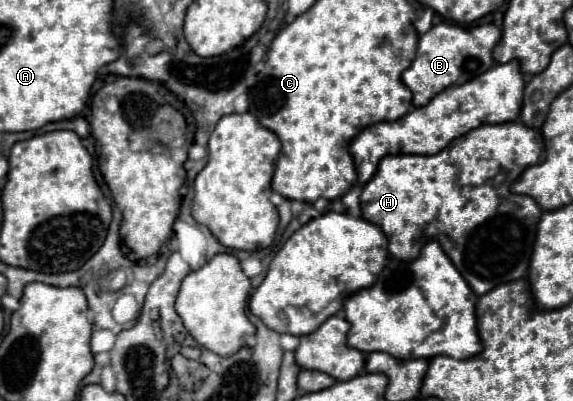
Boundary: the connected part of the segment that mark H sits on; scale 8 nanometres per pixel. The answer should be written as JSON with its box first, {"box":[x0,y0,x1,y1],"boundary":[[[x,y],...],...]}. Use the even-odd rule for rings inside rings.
{"box":[362,122,544,294],"boundary":[[[518,122],[482,126],[478,130],[468,132],[464,142],[462,138],[458,138],[448,148],[432,156],[386,156],[382,158],[374,178],[362,188],[362,218],[382,228],[382,232],[388,236],[388,254],[396,260],[408,262],[418,258],[423,244],[430,240],[430,237],[438,238],[440,246],[446,250],[448,258],[470,284],[470,288],[476,294],[486,294],[488,290],[500,284],[526,278],[528,274],[528,258],[532,254],[530,248],[542,210],[530,196],[512,194],[510,184],[526,166],[542,162],[542,158],[544,146],[540,132],[530,130],[528,126],[522,126]]]}

